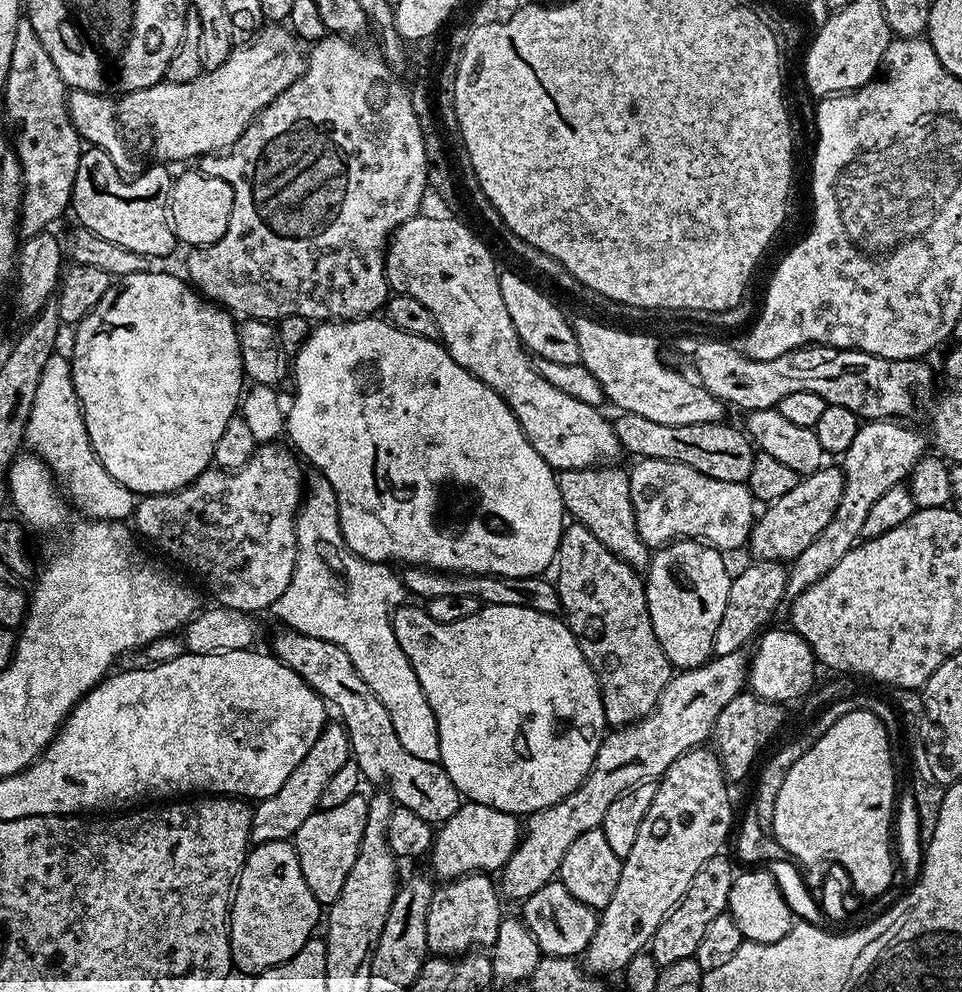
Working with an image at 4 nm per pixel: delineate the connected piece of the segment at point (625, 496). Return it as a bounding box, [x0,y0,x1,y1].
[556,464,652,572]

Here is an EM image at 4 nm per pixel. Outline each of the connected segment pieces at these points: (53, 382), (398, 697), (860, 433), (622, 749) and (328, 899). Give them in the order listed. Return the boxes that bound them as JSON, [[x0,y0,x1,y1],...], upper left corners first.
[[24,355,137,521],[270,471,440,761],[787,418,926,597],[498,651,750,902],[294,794,368,906]]

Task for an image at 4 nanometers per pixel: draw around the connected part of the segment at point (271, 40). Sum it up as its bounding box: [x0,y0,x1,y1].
[122,26,306,160]

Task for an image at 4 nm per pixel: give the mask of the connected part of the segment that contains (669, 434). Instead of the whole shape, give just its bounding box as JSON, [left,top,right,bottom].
[612,411,756,483]

